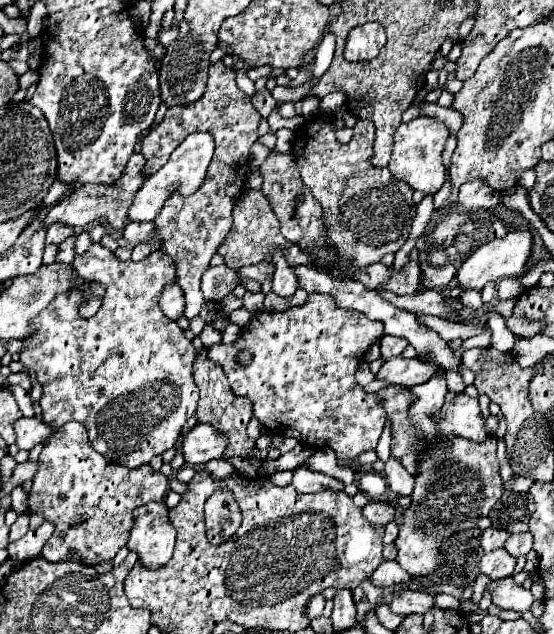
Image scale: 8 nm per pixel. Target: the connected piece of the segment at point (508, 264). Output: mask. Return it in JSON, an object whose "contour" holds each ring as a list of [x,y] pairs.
{"contour":[[[518,230],[518,232],[508,232],[500,240],[492,240],[488,244],[482,244],[478,250],[474,250],[460,266],[456,274],[456,282],[466,290],[466,288],[476,288],[482,290],[486,282],[490,280],[502,280],[502,278],[518,278],[526,272],[528,258],[532,254],[532,232],[530,230]]]}

